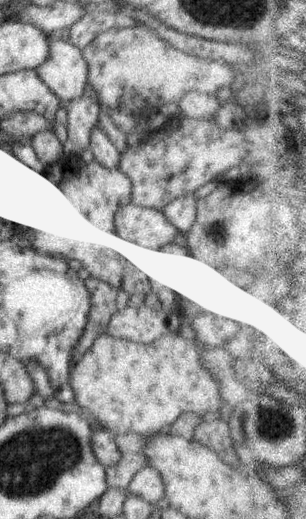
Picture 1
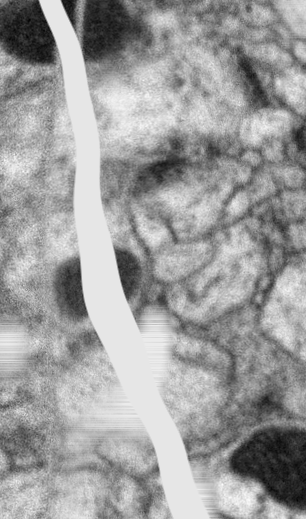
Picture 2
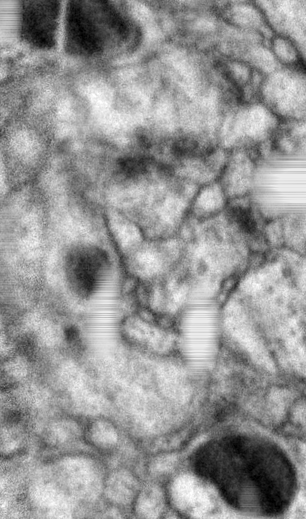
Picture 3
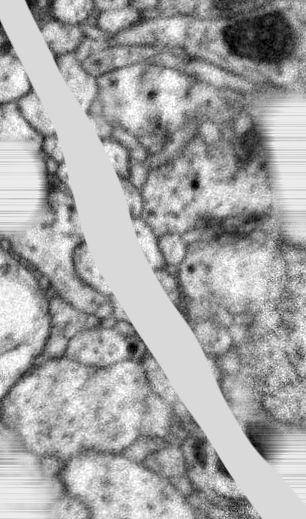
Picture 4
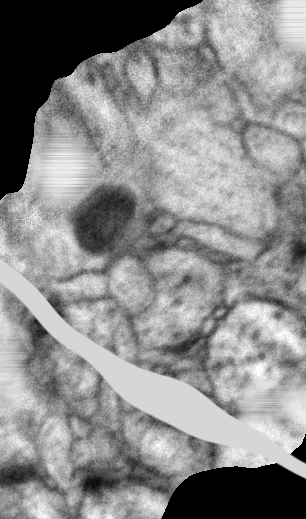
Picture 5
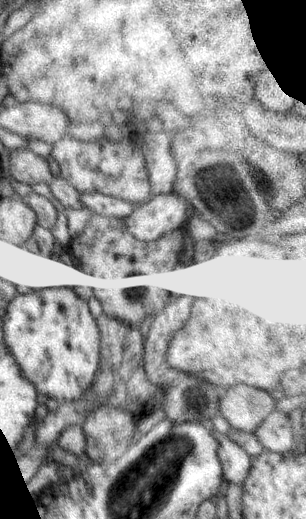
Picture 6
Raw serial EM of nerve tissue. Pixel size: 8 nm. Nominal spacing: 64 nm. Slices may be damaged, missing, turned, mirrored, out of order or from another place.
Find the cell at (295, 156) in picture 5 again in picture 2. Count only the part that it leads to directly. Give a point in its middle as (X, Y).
(138, 462)

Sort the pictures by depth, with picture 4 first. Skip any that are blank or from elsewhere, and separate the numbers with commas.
4, 1, 3, 2, 5, 6

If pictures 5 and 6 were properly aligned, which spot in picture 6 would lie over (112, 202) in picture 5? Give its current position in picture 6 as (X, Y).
(236, 210)

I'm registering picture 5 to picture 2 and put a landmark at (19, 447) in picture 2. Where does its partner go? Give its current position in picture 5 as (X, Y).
(197, 59)

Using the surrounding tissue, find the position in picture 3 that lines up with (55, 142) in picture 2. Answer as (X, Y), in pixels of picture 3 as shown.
(58, 125)

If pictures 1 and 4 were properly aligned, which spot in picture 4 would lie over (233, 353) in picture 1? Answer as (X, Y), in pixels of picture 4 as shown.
(230, 367)

